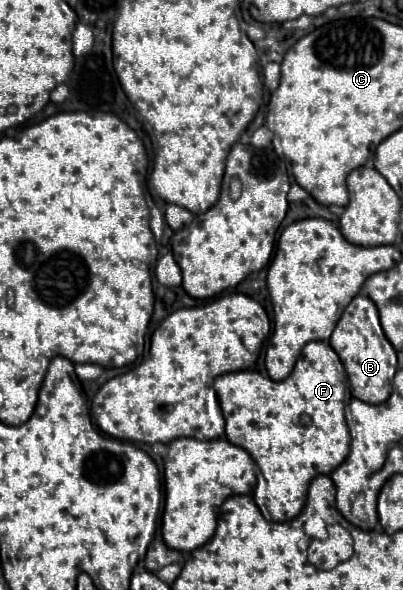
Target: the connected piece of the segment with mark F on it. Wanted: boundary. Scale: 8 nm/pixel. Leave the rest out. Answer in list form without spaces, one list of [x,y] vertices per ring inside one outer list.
[[[329,341],[307,343],[291,375],[283,381],[273,381],[257,371],[225,373],[215,379],[213,389],[217,391],[217,399],[227,421],[227,439],[249,451],[249,455],[255,459],[258,471],[253,499],[255,503],[256,499],[264,499],[272,521],[295,519],[305,505],[311,479],[317,475],[331,475],[349,455],[351,437],[345,423],[347,379],[343,363],[331,349]]]

